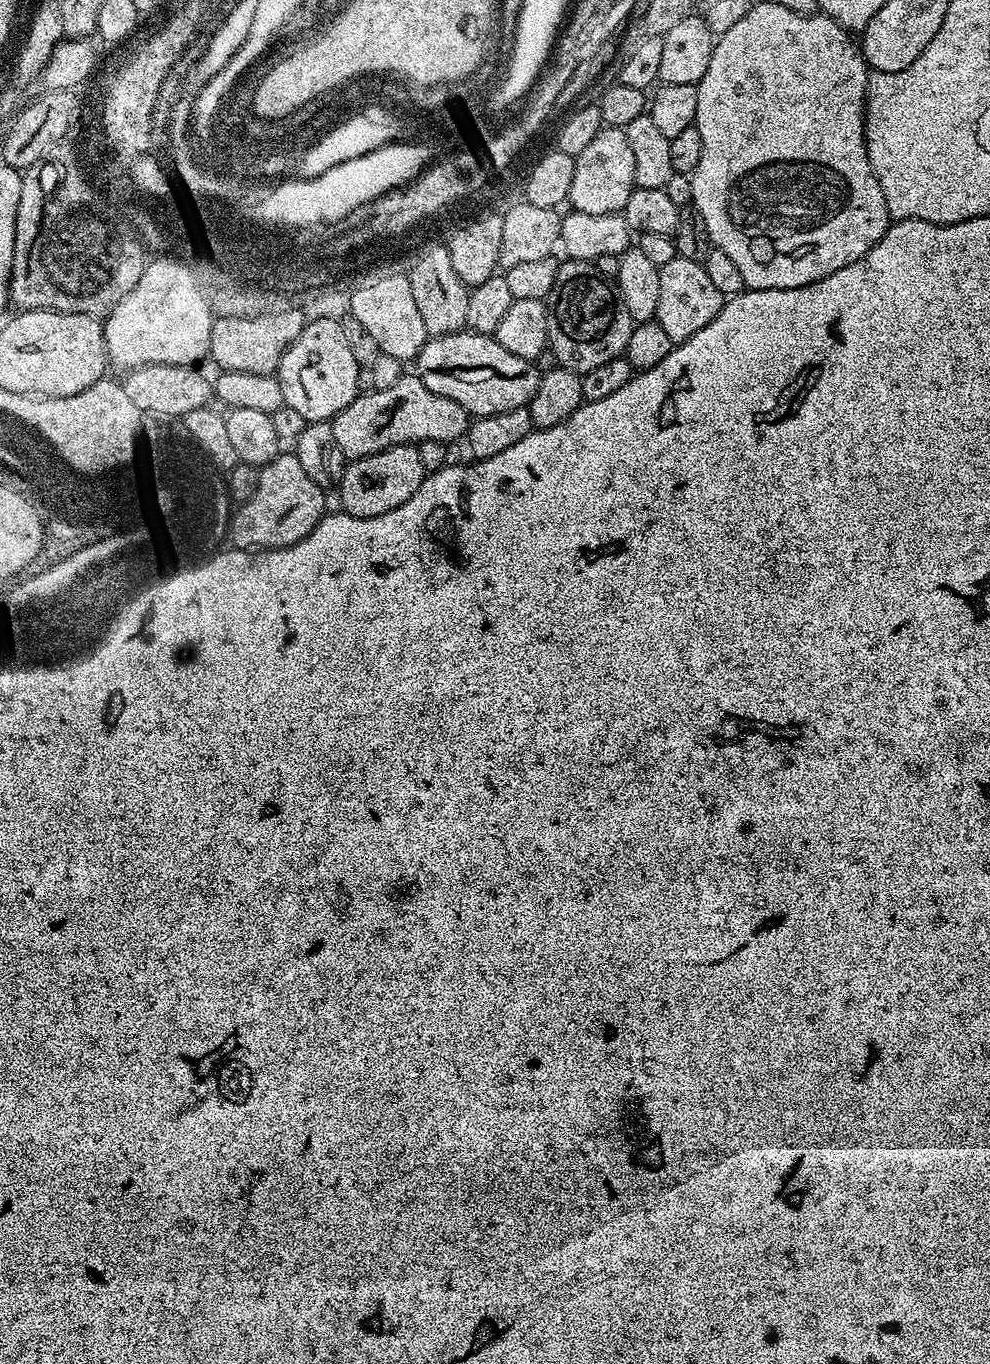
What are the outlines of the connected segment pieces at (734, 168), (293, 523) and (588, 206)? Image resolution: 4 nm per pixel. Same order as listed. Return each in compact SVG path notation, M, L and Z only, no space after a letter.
M772 2L753 3L746 18L742 18L742 22L735 26L730 26L730 30L726 30L726 34L719 36L713 43L710 66L706 66L706 74L696 85L698 114L694 127L698 134L702 134L702 158L698 158L698 166L690 174L691 207L696 208L698 214L702 214L702 222L706 222L711 247L722 250L722 254L727 254L734 261L734 266L738 266L749 289L786 290L818 282L834 274L834 270L842 270L842 266L858 262L880 241L882 234L888 229L890 217L886 210L886 198L882 198L882 186L878 186L878 178L874 178L864 137L864 99L868 93L870 69L864 61L861 45L852 40L855 40L853 33L826 15L803 16L794 10L786 10L786 6L778 2Z
M281 454L263 465L257 474L250 498L231 513L226 536L233 549L267 550L288 548L298 543L325 516L322 508L325 489L308 477L295 454Z
M601 127L595 138L586 145L586 150L576 156L574 166L574 182L570 182L570 194L567 203L571 211L582 214L620 214L626 206L626 198L630 198L634 182L634 153L630 151L630 142L626 142L626 134L623 128Z

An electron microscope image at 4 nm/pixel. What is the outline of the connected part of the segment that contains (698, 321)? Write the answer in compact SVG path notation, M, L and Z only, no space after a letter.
M675 256L673 260L666 262L666 266L660 268L655 321L662 326L662 330L666 330L673 345L678 345L686 338L698 334L698 330L702 330L706 322L714 322L725 299L726 297L711 284L701 261Z

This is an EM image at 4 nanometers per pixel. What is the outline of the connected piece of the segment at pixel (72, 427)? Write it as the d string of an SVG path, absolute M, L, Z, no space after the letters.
M105 378L73 396L46 398L46 422L42 428L56 444L58 454L72 456L72 464L80 464L80 468L110 470L120 468L138 448L140 420L142 414L138 406L130 402L121 383Z

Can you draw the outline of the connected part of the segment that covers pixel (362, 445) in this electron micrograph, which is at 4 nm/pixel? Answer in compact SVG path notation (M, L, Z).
M405 374L394 386L359 393L346 410L332 417L330 423L338 450L349 461L354 461L399 444L415 446L422 442L442 442L451 445L467 433L470 417L454 398L442 398L442 394L434 394L430 386L422 383L419 376Z

